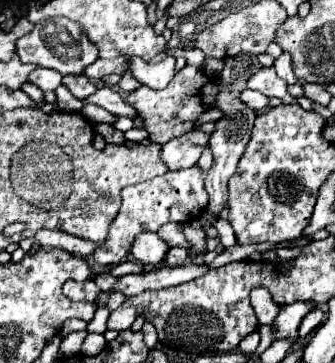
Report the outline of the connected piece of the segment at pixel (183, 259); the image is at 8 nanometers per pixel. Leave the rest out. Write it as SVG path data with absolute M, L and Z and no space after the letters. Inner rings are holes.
M171 247L165 255L165 263L169 267L175 267L175 265L183 265L187 263L187 257L189 257L189 251L183 249L183 247Z

